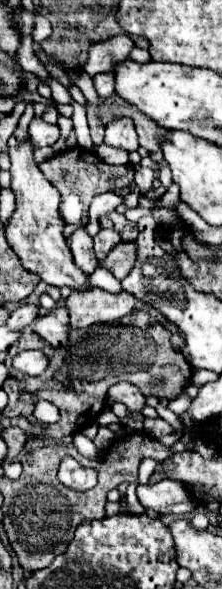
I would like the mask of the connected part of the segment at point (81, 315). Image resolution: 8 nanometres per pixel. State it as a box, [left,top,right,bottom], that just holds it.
[65,288,135,328]

